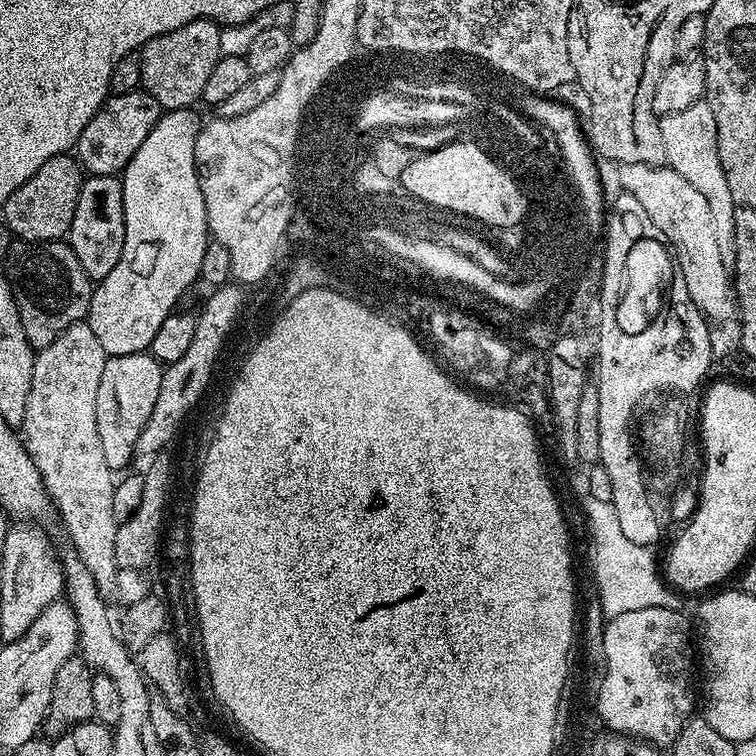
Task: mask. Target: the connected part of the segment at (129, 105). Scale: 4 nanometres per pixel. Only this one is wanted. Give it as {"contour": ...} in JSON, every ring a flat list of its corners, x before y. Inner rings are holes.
{"contour":[[143,90,109,95,94,118,90,118,86,130,82,130,74,149,85,173,94,176,123,173,124,167,130,162,130,158,134,158,134,154,138,154,138,146,146,142,146,134,154,130,161,115,160,104]]}

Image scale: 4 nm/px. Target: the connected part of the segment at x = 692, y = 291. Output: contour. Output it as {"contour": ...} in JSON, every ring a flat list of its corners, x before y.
{"contour":[[622,164,619,165,618,172,619,187,638,198,646,220,657,228,655,231,670,245,678,265,678,276,684,279,684,288,688,291,687,299,709,321,728,320,731,316,733,319,738,312,734,280,729,265,728,268,724,265,727,264,726,258,718,246,714,217,710,214,706,197,699,190,694,190,694,186,690,186,682,174,667,166]]}

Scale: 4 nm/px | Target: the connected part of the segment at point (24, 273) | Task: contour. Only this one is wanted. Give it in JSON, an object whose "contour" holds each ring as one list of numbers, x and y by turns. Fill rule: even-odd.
{"contour":[[13,239,8,246,6,271,9,282,15,286,22,330,26,330,33,349,50,346,71,324,79,324,87,317,94,284,82,270,74,250,63,239,48,240,45,244],[56,252,60,252,60,260]]}

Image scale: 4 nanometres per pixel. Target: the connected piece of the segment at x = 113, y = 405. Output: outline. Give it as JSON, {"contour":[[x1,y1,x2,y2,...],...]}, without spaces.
{"contour":[[147,351,134,354,110,356,105,359,102,379,98,381,98,442,102,442,102,455,106,457,106,466,113,470,124,468,128,459,133,459,136,443,146,426,150,422,150,414,154,414,154,402,158,402,158,386,162,386,164,368,159,360,155,360]]}

